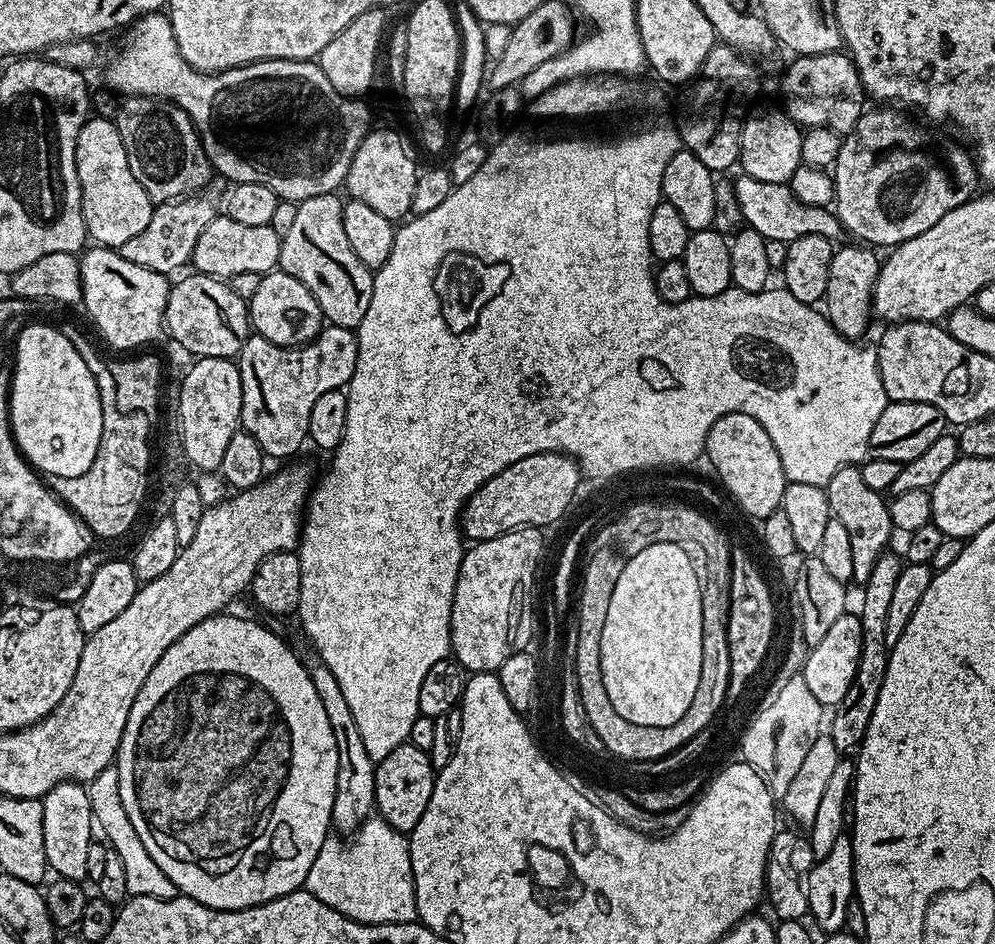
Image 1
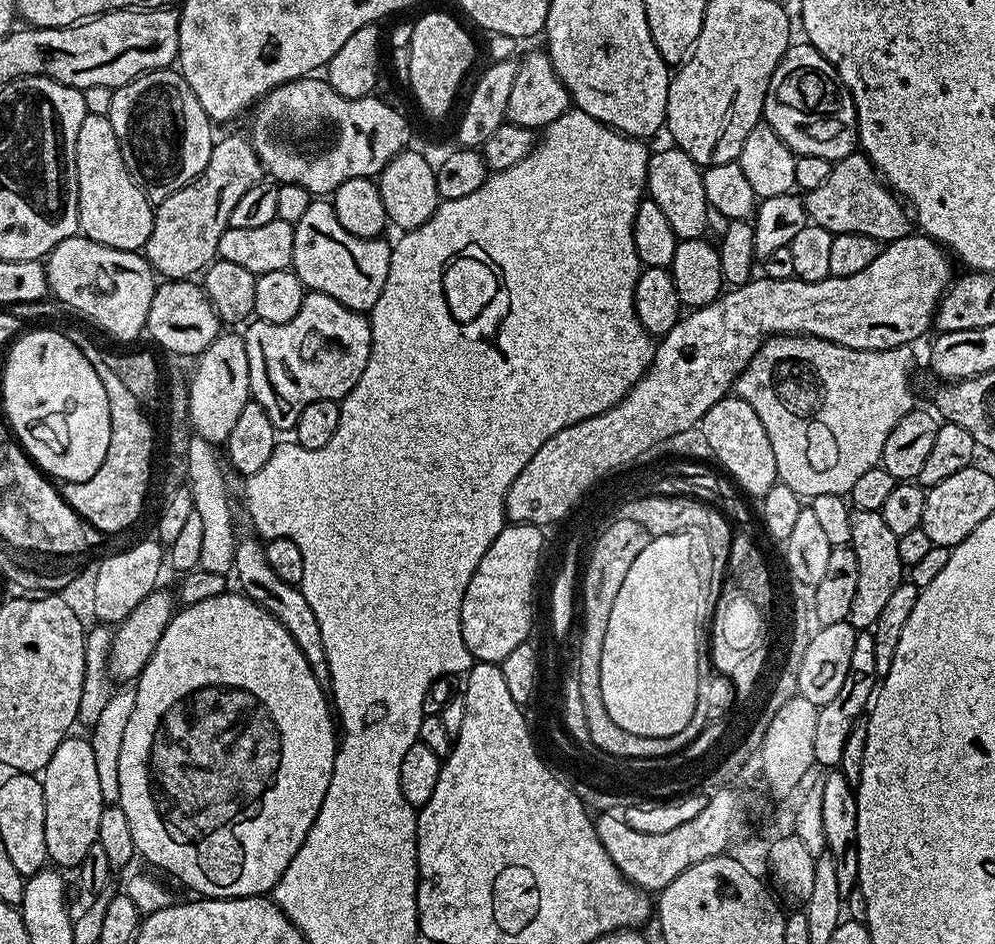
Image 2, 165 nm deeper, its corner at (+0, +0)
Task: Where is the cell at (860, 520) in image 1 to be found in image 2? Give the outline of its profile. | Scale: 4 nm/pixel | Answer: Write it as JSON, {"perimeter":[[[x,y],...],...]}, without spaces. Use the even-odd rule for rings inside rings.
{"perimeter":[[[855,509],[850,518],[850,538],[854,558],[858,558],[858,594],[854,594],[854,606],[850,606],[847,621],[857,630],[868,630],[878,622],[878,614],[882,614],[894,590],[905,583],[906,569],[902,558],[898,558],[898,536],[882,522],[880,511]]]}

